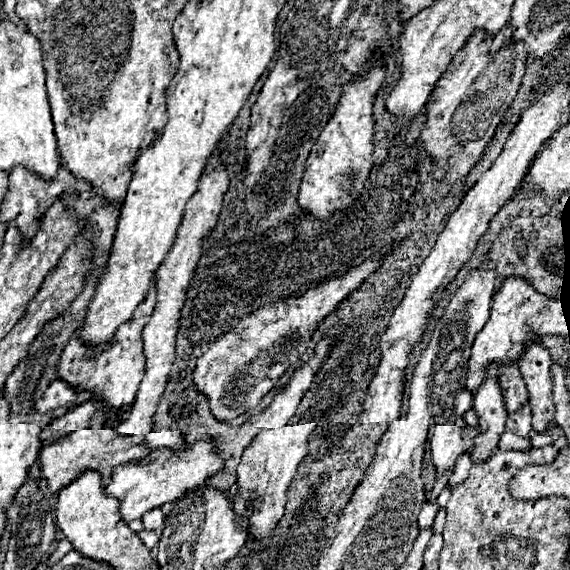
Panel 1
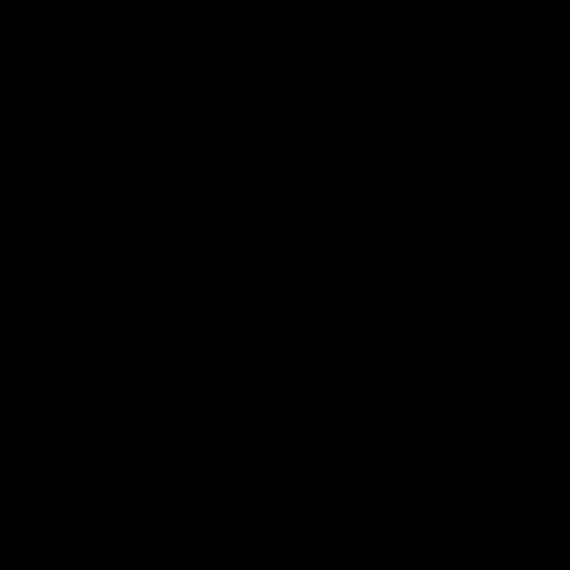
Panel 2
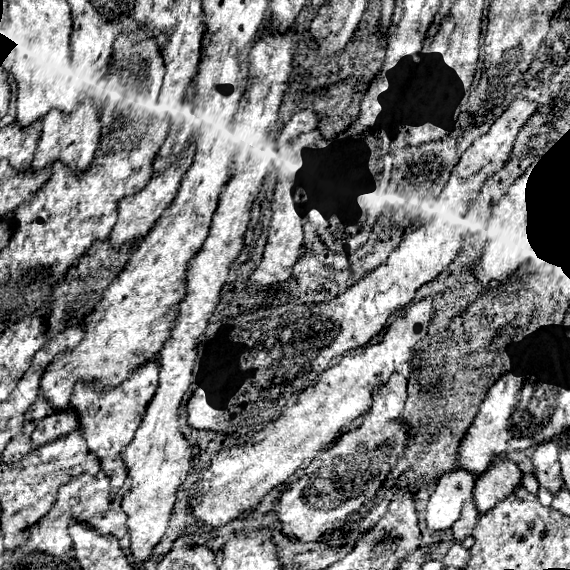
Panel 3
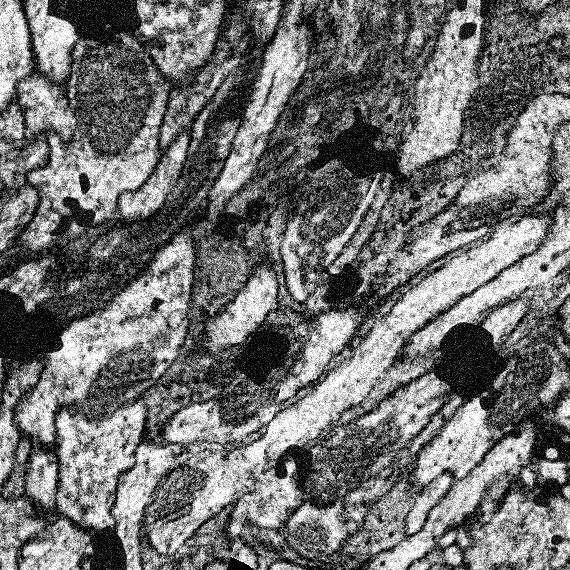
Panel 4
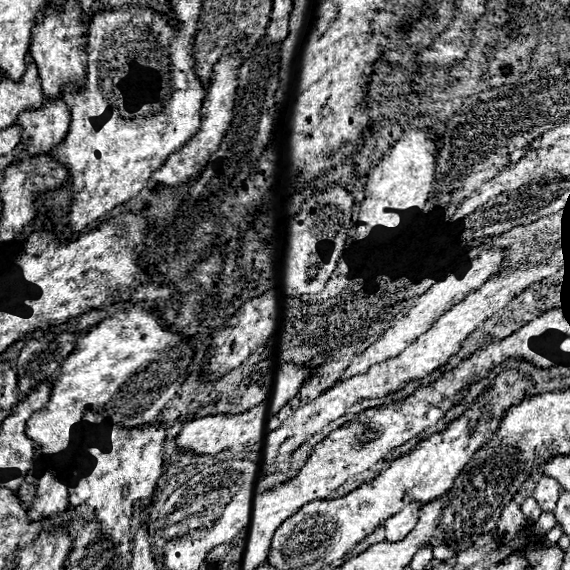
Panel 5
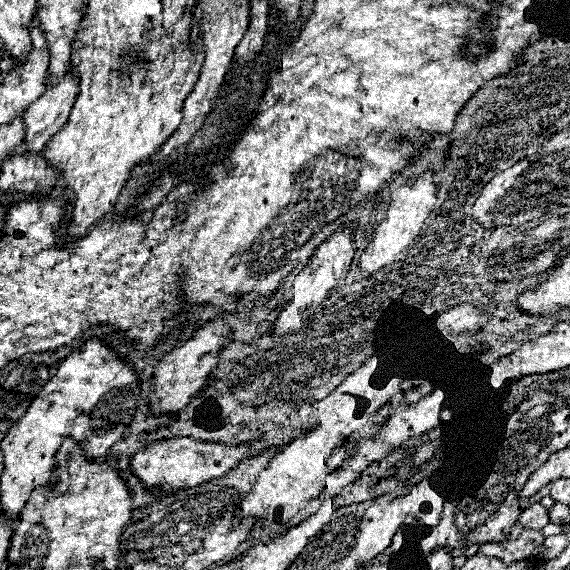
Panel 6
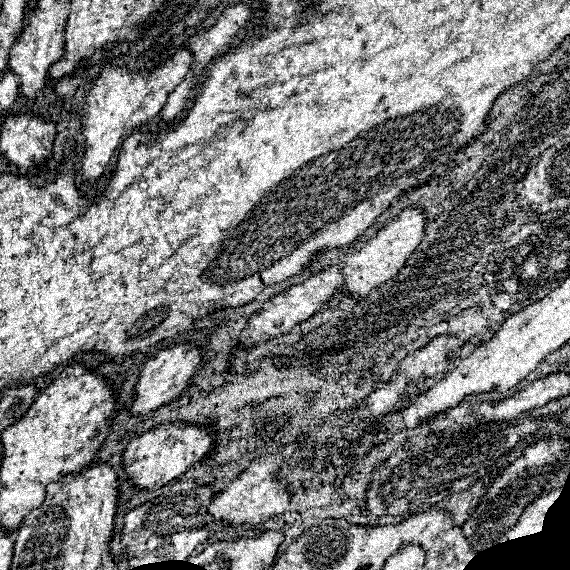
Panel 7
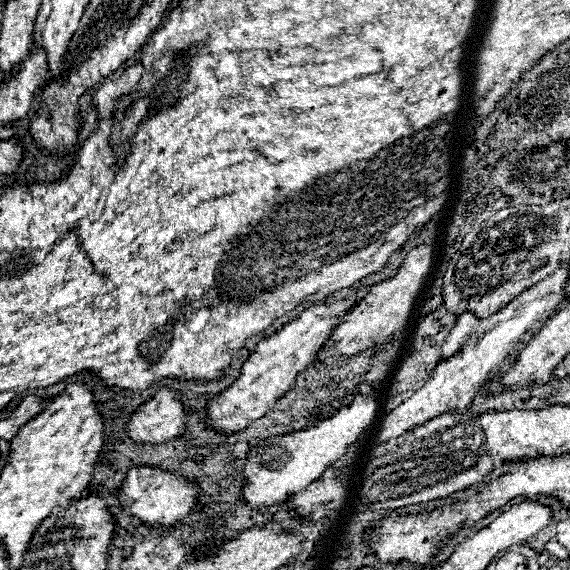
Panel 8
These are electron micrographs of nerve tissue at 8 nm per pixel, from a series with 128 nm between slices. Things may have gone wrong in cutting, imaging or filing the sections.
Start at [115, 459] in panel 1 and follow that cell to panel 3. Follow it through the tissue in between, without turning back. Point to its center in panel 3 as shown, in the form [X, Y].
[27, 489]

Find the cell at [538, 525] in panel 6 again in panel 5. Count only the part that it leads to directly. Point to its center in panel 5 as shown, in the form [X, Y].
[513, 520]

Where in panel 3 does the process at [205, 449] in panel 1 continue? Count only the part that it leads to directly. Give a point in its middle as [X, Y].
[89, 499]

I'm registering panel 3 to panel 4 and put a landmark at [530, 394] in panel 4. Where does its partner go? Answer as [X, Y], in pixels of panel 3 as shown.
[538, 425]

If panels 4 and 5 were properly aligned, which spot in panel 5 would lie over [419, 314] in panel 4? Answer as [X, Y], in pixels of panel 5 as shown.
[402, 326]

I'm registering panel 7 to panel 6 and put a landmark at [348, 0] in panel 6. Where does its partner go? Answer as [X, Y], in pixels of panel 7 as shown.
[370, 12]

